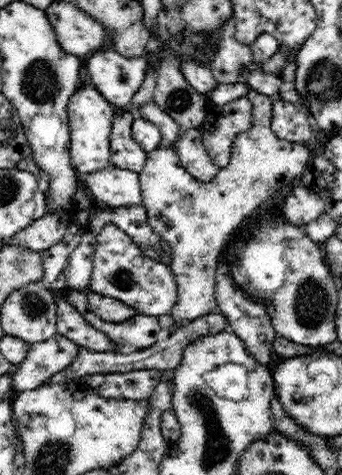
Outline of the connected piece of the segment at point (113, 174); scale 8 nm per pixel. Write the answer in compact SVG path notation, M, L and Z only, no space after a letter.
M114 165L104 170L82 176L82 185L93 199L94 205L139 206L142 204L139 173L116 168Z

